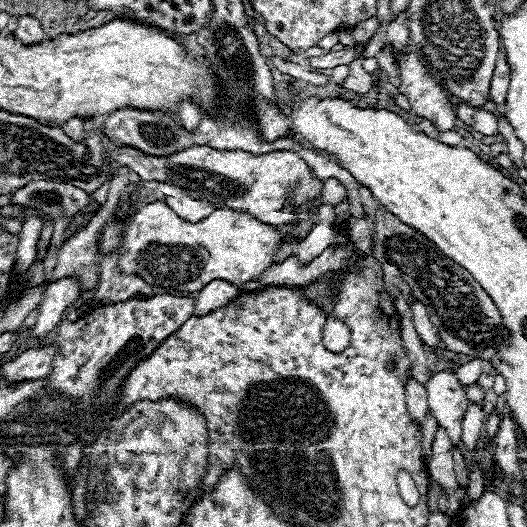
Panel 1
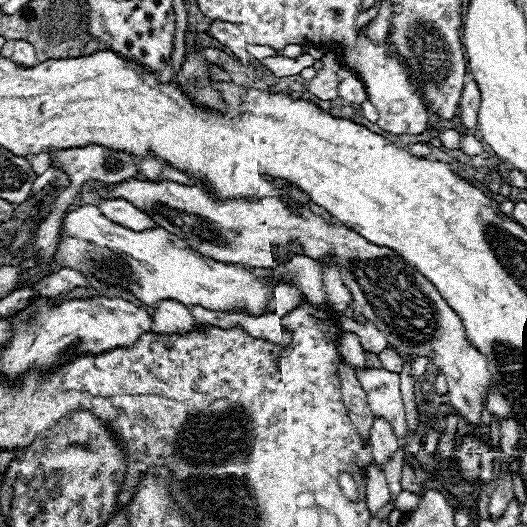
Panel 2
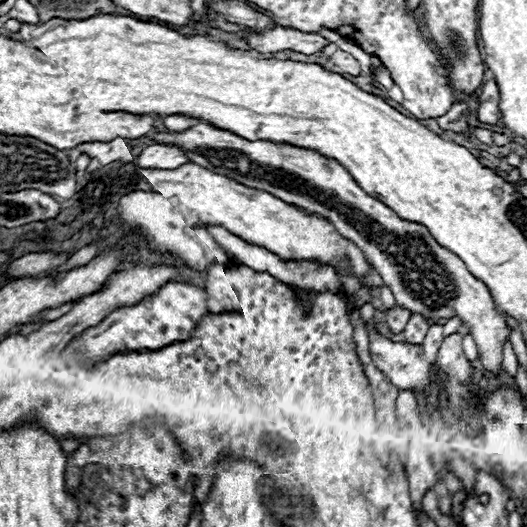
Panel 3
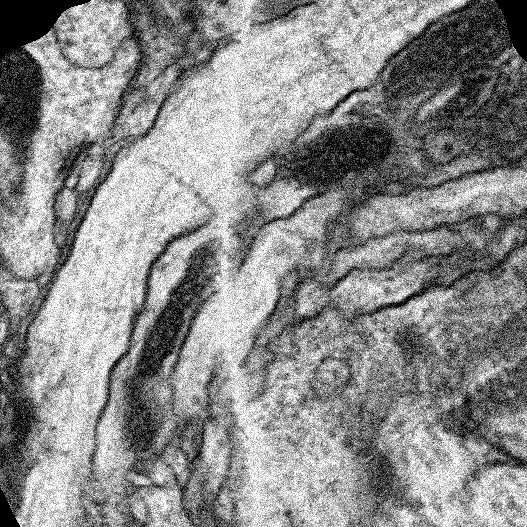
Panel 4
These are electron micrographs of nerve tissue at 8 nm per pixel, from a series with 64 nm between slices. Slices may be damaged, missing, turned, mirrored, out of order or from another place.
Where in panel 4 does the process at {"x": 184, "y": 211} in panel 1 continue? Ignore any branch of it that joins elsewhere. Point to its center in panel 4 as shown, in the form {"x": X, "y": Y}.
{"x": 284, "y": 196}

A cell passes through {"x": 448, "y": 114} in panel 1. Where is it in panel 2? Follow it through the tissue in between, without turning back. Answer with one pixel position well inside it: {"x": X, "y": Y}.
{"x": 319, "y": 4}

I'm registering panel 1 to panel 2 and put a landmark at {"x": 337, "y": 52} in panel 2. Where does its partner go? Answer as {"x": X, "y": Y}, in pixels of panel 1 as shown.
{"x": 362, "y": 47}

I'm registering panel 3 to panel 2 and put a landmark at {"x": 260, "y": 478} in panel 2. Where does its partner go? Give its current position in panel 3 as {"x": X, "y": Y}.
{"x": 310, "y": 449}

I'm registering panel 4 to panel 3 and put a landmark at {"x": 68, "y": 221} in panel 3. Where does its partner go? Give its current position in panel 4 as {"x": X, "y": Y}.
{"x": 411, "y": 150}

